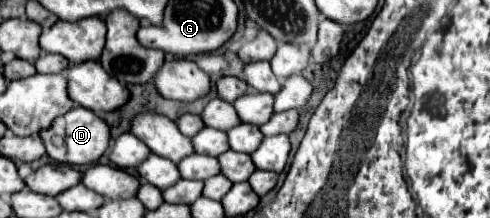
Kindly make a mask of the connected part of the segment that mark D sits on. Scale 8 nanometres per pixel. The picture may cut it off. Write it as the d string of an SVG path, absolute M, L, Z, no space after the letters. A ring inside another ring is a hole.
M74 106L72 110L68 110L68 114L62 114L60 118L56 118L56 122L52 122L50 128L40 130L40 138L46 146L46 154L52 160L70 164L70 166L90 166L106 152L110 142L110 128L92 110Z

